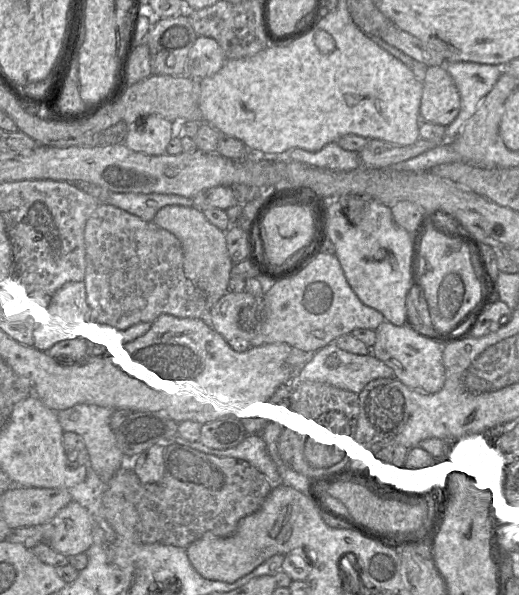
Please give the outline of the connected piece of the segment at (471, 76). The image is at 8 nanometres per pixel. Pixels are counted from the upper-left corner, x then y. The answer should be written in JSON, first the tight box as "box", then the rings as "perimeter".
{"box":[444,61,502,140],"perimeter":[[[465,61],[447,62],[444,66],[452,76],[461,97],[458,116],[446,126],[445,140],[454,140],[481,101],[493,89],[502,74],[502,67]]]}

